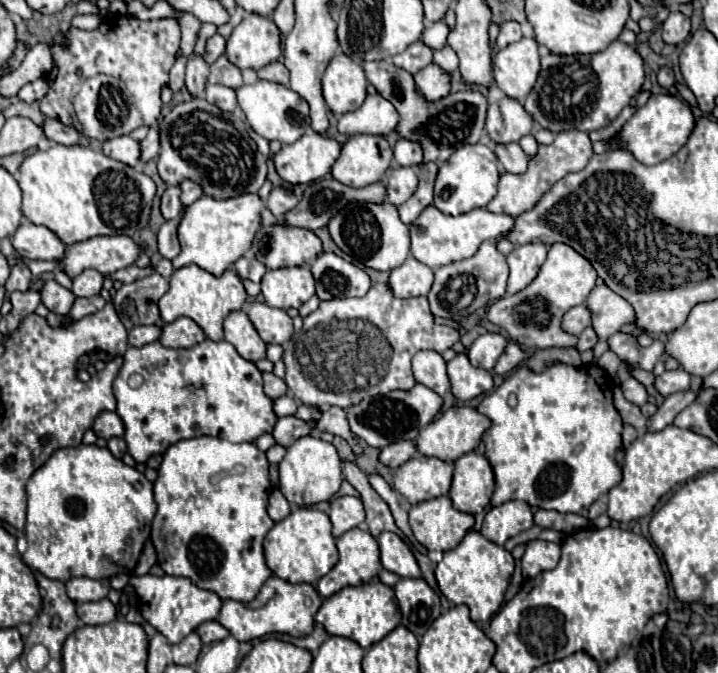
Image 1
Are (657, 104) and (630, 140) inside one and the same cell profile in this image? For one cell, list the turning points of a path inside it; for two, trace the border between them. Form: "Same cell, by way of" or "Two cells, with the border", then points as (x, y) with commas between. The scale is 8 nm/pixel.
Same cell, by way of (639, 121)

